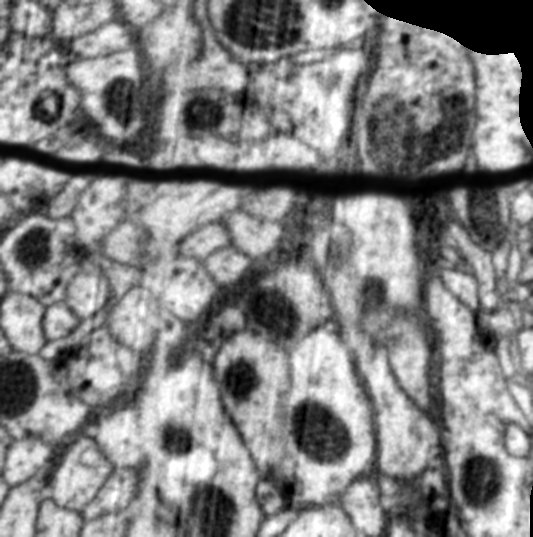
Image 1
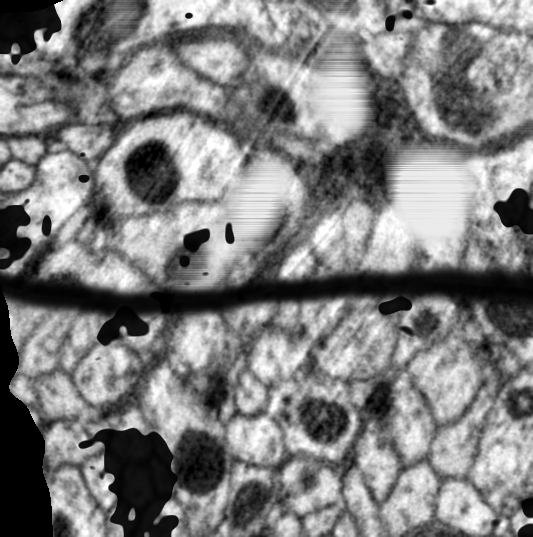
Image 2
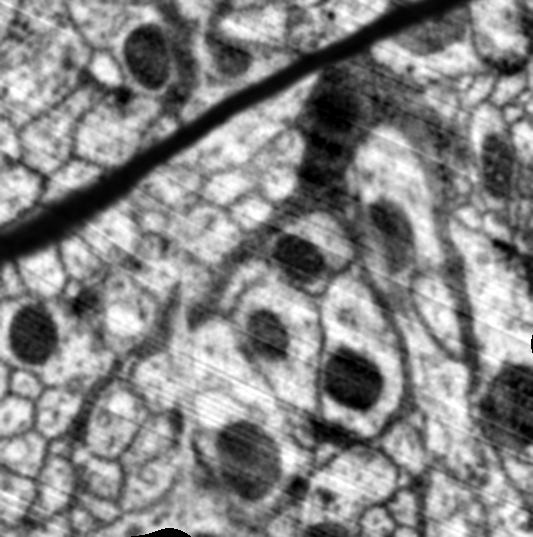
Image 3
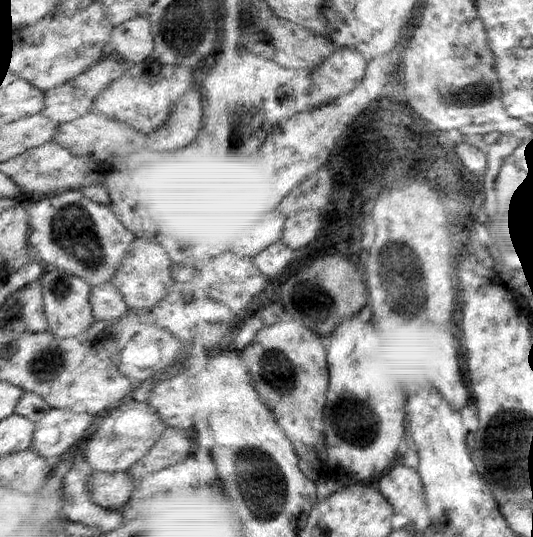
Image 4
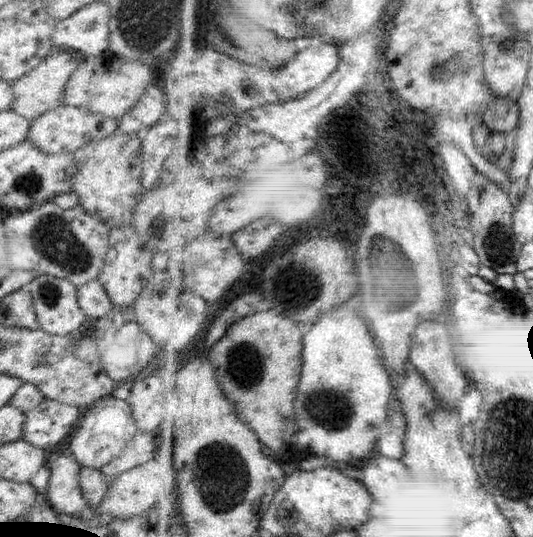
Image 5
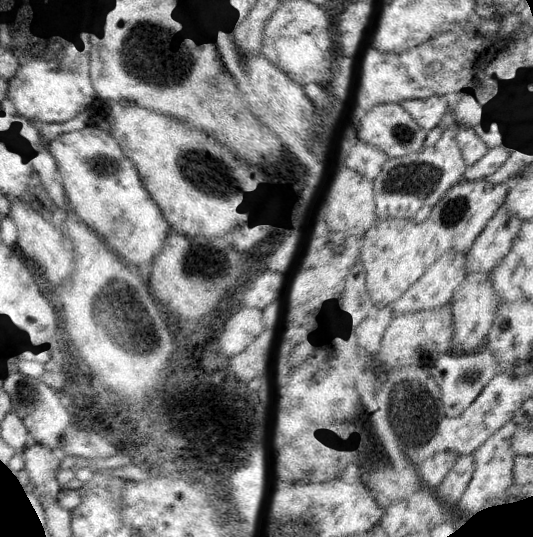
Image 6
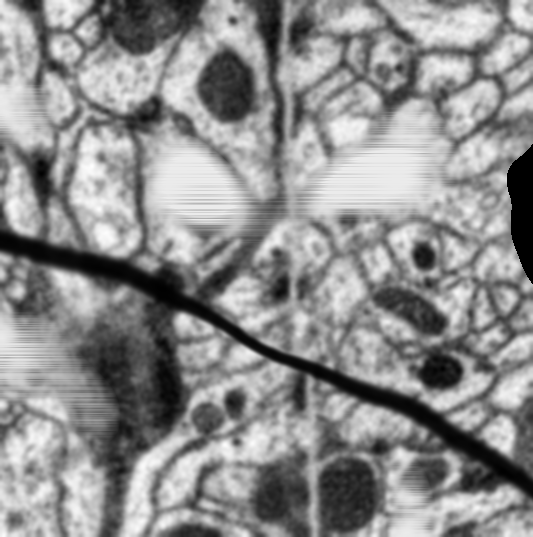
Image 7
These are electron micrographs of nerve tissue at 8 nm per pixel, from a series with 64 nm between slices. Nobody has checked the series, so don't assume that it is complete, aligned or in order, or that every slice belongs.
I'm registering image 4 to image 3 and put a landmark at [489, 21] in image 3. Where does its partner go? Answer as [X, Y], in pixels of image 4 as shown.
[520, 87]

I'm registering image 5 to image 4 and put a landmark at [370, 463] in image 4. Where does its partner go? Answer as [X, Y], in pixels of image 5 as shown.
[344, 445]

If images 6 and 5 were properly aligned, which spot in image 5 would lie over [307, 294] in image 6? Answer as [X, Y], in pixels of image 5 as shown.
[195, 186]

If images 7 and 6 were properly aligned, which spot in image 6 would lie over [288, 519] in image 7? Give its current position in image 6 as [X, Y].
[374, 462]

